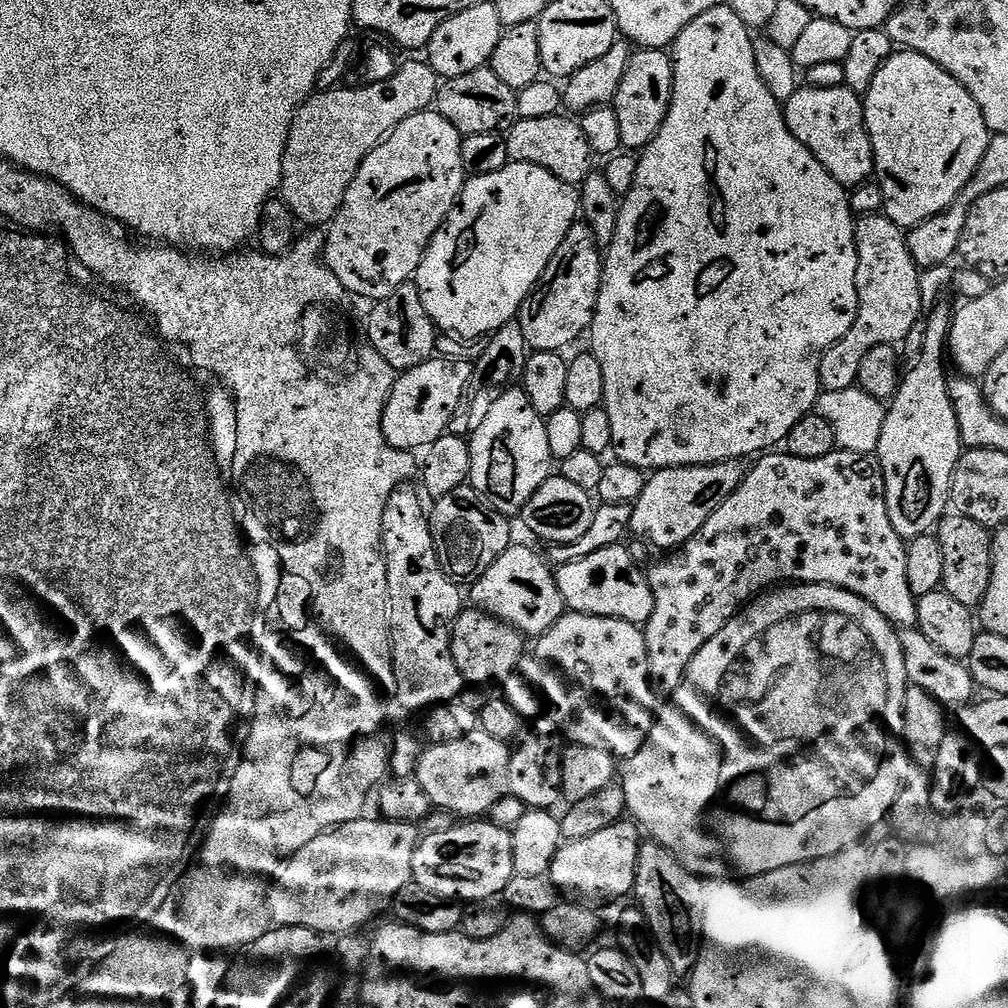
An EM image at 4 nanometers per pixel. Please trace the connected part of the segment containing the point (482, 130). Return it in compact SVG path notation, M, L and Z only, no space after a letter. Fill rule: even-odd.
M485 66L470 70L470 74L462 74L462 78L444 80L437 87L434 108L442 118L449 120L459 130L461 137L500 132L516 116L516 94L517 89L506 86L506 82L502 82L502 78L498 78L498 74L494 74L491 67Z

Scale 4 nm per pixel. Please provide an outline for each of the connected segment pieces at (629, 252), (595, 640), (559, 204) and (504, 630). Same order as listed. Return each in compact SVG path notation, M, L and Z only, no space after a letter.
M727 3L718 6L714 10L706 10L706 14L698 14L682 34L678 34L675 44L671 45L670 55L672 57L672 69L674 70L674 90L672 91L672 105L662 122L655 138L639 153L636 161L636 177L634 186L628 195L623 197L620 205L620 217L618 218L618 230L614 234L612 243L607 245L606 255L603 257L604 273L600 283L600 293L596 303L596 313L592 319L590 337L592 345L590 351L592 355L602 362L602 379L606 381L604 387L604 403L602 407L606 414L610 414L610 434L612 435L612 452L615 459L622 464L629 464L635 468L645 470L659 470L662 468L685 468L691 464L717 464L723 460L743 461L744 456L759 457L767 453L775 444L783 445L790 430L793 430L802 417L811 413L816 406L816 400L821 394L820 387L820 359L822 354L834 342L838 342L854 326L854 318L858 314L858 290L856 289L856 275L858 274L858 254L856 253L856 220L850 202L849 193L845 185L838 183L835 178L814 158L814 154L788 128L788 123L784 120L784 109L781 101L770 94L766 82L758 74L758 62L754 62L754 39L750 28L744 24L742 18L738 16L732 6Z
M568 612L564 617L554 625L554 627L539 637L535 641L536 649L534 655L540 661L540 665L544 667L544 686L542 689L543 699L552 709L550 715L564 733L565 737L571 743L581 744L582 746L598 746L598 750L606 750L617 758L627 758L638 754L638 750L642 750L642 746L646 742L646 738L650 734L654 723L654 708L652 712L652 699L654 693L652 691L652 682L648 678L648 655L646 654L646 638L642 631L641 625L631 624L625 620L618 618L606 618L605 616L591 616L590 614L578 614L577 612Z
M509 162L494 174L471 177L460 192L456 207L428 244L414 277L426 314L430 314L443 335L464 342L473 342L479 336L487 337L502 326L513 323L538 278L542 278L546 266L550 266L550 258L554 258L558 246L562 246L562 238L570 234L580 215L577 185L554 178L554 174L542 170L542 166Z
M479 610L461 611L452 624L452 657L462 674L465 685L503 685L510 674L516 672L521 658L526 654L525 637L516 628L511 628L497 616Z

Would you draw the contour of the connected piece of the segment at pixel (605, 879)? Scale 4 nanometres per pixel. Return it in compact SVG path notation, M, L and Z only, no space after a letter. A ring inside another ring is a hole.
M621 822L614 826L606 826L606 830L598 830L598 834L590 834L590 838L578 838L561 843L558 854L552 863L550 873L561 893L579 898L584 902L596 902L592 900L616 900L633 891L636 887L636 863L638 862L638 850L642 843L642 832L635 823Z

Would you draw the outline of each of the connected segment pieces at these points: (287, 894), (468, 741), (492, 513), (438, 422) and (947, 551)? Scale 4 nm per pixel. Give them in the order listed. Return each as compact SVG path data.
M361 818L354 822L346 822L338 828L323 832L318 838L314 838L314 842L310 842L306 846L302 846L302 850L298 850L283 865L284 873L268 889L268 913L272 916L273 925L283 926L285 928L309 928L321 934L327 932L336 932L335 934L356 934L371 922L375 916L380 916L385 911L391 909L392 900L398 894L398 890L402 890L407 884L413 883L412 867L414 866L414 850L420 845L422 832L419 832L415 823L408 823L400 820L390 820L385 818L377 818L378 820L368 820L369 818Z
M477 730L458 738L458 742L446 742L425 747L420 754L414 778L429 796L429 802L437 809L457 812L460 818L480 818L503 796L509 795L508 775L510 774L509 745L503 740Z
M471 486L437 496L433 504L436 505L433 508L431 505L428 512L430 538L434 538L434 550L442 570L457 582L468 582L482 575L513 543L509 517L491 508Z
M435 356L401 373L383 410L383 433L395 449L416 452L447 433L464 390L471 385L475 365L469 359Z
M948 514L941 519L938 525L938 535L944 563L943 591L948 592L950 598L962 602L962 606L973 610L979 609L986 590L990 586L993 533L978 522L974 522L974 518Z

